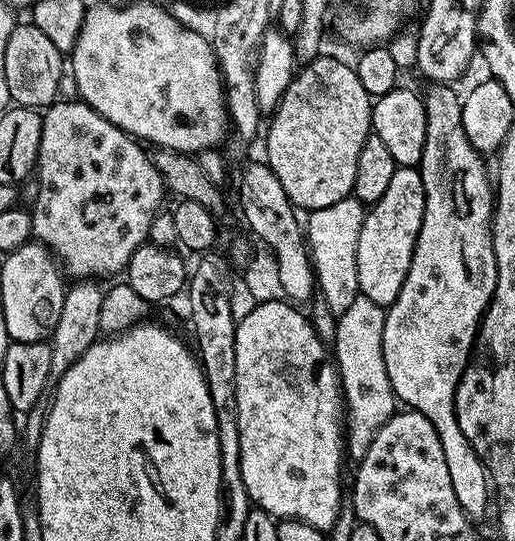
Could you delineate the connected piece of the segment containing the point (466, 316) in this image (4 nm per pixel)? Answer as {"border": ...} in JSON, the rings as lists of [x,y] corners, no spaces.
{"border":[[[431,83],[426,86],[427,93],[422,94],[423,106],[425,107],[425,151],[421,155],[417,166],[423,186],[425,187],[425,215],[421,223],[421,231],[417,235],[417,243],[413,251],[413,259],[409,263],[409,275],[405,275],[405,283],[401,283],[401,291],[397,299],[387,309],[387,318],[385,319],[385,335],[383,336],[383,350],[385,351],[385,371],[389,371],[389,383],[393,387],[396,398],[408,408],[415,409],[425,415],[434,429],[437,431],[438,439],[441,440],[442,450],[445,454],[445,463],[448,464],[449,477],[452,480],[453,491],[456,492],[457,501],[461,504],[463,512],[466,513],[472,522],[479,523],[487,513],[489,513],[490,486],[487,479],[487,471],[480,461],[480,457],[473,451],[472,444],[465,439],[461,432],[460,424],[457,423],[455,392],[457,383],[465,371],[468,361],[473,356],[475,342],[479,336],[479,327],[483,319],[483,314],[487,312],[489,303],[495,297],[495,288],[497,287],[497,259],[493,255],[493,239],[491,238],[491,218],[493,216],[493,185],[487,179],[487,169],[483,166],[484,158],[476,151],[469,137],[465,135],[465,127],[461,123],[461,107],[463,106],[463,97],[461,93],[455,90],[447,83]]]}

